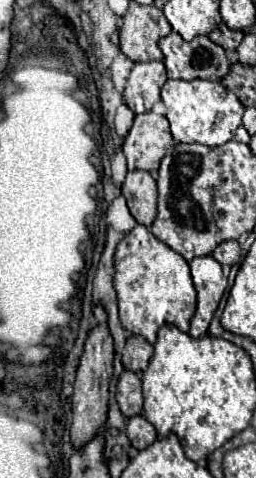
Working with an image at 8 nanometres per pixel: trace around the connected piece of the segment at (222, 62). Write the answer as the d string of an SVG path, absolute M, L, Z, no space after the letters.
M172 31L160 39L158 45L164 53L168 79L222 81L222 77L230 71L230 59L226 51L208 37L194 37L194 41L184 41L178 33Z

